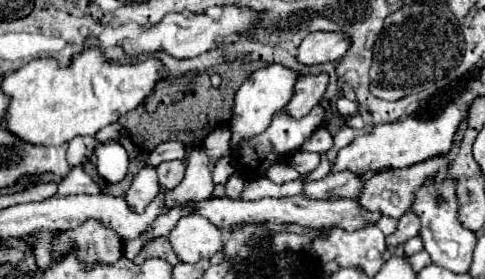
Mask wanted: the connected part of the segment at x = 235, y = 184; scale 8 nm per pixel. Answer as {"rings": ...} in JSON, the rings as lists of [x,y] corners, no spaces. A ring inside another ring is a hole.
{"rings":[[[231,175],[229,181],[227,181],[227,197],[241,199],[241,195],[243,195],[243,179]]]}

